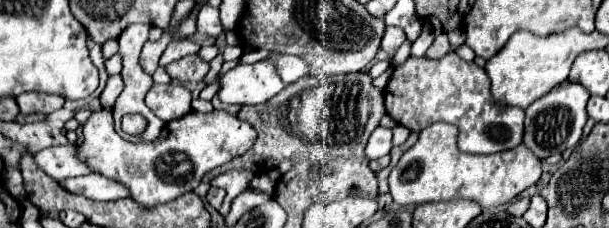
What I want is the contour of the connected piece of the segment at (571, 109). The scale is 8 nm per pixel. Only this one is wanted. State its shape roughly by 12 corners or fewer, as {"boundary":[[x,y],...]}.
{"boundary":[[563,82],[527,106],[523,144],[541,160],[575,148],[589,92]]}

